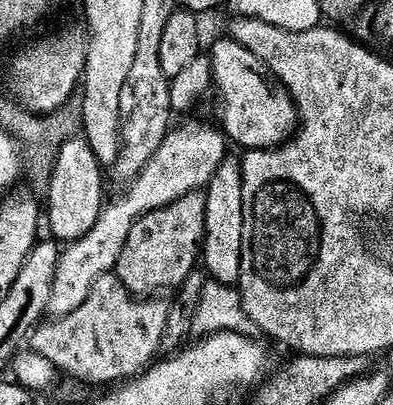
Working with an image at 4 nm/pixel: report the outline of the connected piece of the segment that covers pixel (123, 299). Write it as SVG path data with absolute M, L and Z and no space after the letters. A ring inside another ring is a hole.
M116 274L101 276L96 286L92 286L92 294L84 298L84 306L80 306L67 316L47 319L47 324L46 321L39 323L32 333L32 341L34 340L32 351L48 358L48 362L52 362L59 373L66 375L67 372L70 375L67 377L75 378L88 386L93 384L114 386L119 382L129 382L141 376L159 355L164 338L164 326L170 313L167 301L162 300L165 299L135 296L124 287Z

